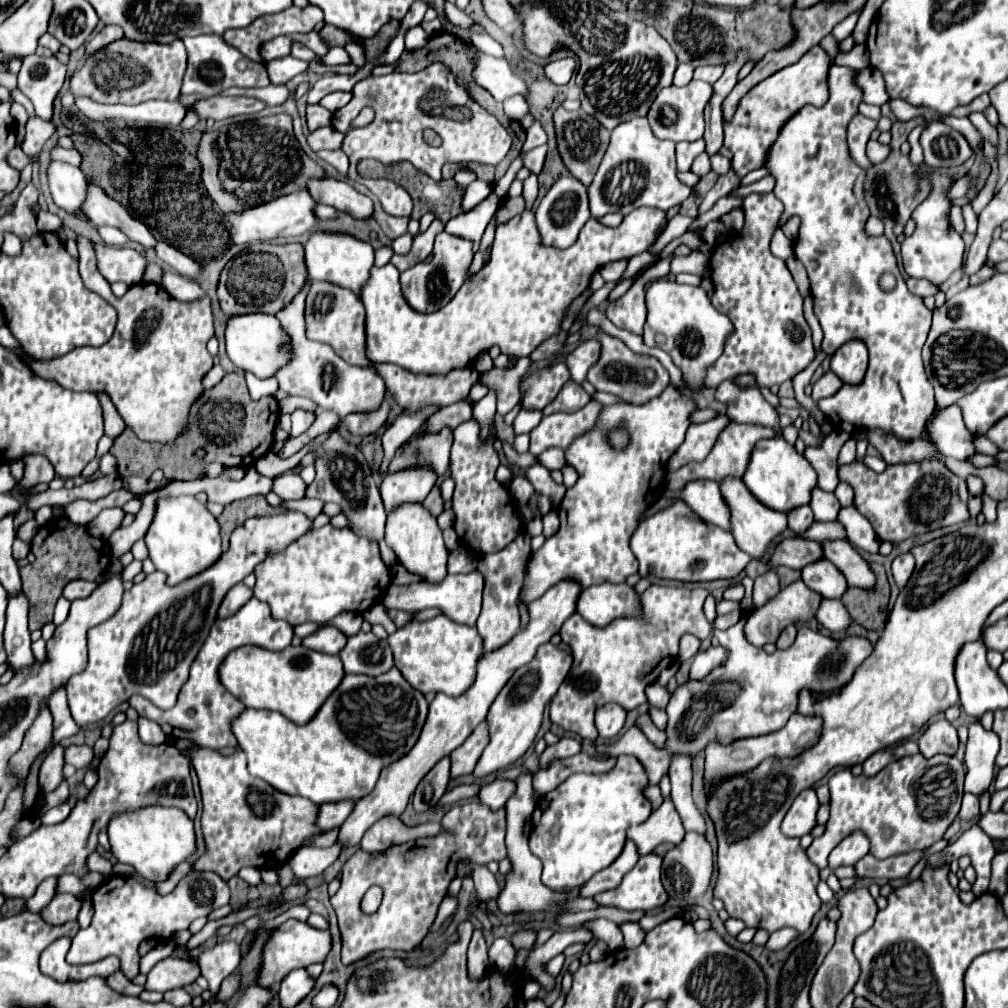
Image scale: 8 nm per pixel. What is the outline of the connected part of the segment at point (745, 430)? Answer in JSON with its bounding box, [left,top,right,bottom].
[666,422,776,490]

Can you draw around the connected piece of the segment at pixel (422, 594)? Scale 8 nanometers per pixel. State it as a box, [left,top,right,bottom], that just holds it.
[384,570,484,626]

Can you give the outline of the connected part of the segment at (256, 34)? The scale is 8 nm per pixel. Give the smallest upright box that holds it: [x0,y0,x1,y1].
[222,6,324,62]

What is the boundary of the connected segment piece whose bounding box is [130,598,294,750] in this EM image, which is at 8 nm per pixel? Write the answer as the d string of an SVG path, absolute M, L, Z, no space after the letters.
M256 598L248 600L248 604L244 604L244 608L240 608L240 612L236 612L234 616L218 618L214 622L214 626L210 628L208 640L200 648L200 652L198 652L192 668L190 668L190 678L182 686L178 702L176 702L174 708L160 710L152 702L146 702L146 698L142 698L142 696L132 696L130 706L140 716L146 716L148 720L154 720L156 724L160 724L162 730L170 738L188 738L188 740L194 740L198 746L212 748L212 750L226 748L226 746L234 748L236 738L232 736L230 720L236 718L242 712L244 706L220 684L220 680L218 680L220 662L232 650L236 650L244 644L262 646L266 650L282 650L284 646L290 646L292 638L294 638L294 628L288 622L274 620L268 612L268 606L258 602Z

